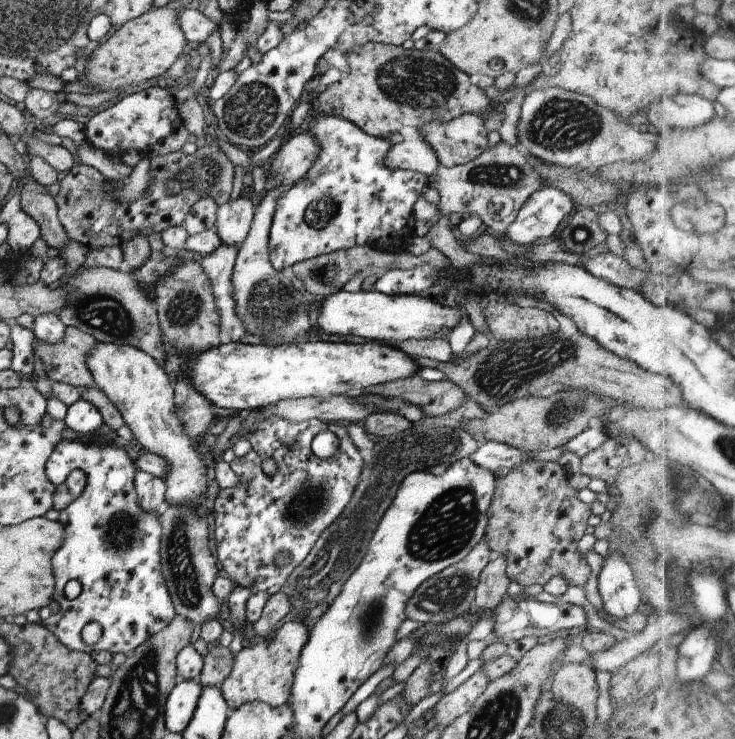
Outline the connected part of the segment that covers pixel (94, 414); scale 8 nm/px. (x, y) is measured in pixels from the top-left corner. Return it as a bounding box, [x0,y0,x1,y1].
[65,397,104,435]

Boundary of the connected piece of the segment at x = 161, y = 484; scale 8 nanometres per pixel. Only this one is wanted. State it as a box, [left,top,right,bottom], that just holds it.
[134,470,167,513]

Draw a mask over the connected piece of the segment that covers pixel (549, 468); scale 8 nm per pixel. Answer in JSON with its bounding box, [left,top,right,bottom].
[485,461,592,587]

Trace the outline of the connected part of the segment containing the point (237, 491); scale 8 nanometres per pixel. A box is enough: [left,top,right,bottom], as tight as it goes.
[213,417,364,626]

